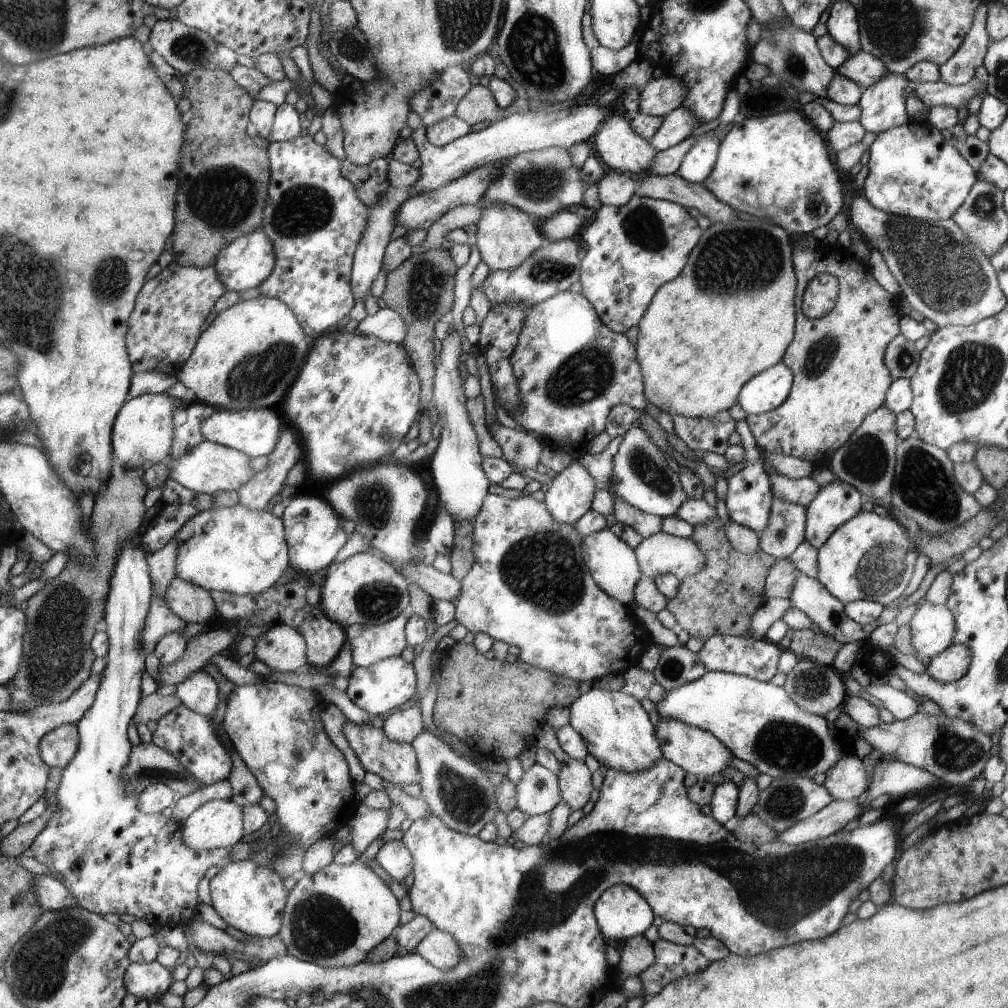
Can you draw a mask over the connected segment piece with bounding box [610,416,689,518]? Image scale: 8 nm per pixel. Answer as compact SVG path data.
M642 416L627 432L622 434L618 451L612 456L610 476L614 483L615 494L623 499L623 502L647 514L657 515L659 518L675 515L682 502L689 498L683 492L682 483L678 479L674 466L668 462L647 437L645 430L641 428L641 419Z

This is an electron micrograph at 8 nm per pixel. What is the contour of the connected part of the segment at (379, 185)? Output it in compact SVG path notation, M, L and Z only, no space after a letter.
M347 158L343 159L341 171L367 207L372 207L388 187L386 170L388 158L378 158L366 165L356 165Z

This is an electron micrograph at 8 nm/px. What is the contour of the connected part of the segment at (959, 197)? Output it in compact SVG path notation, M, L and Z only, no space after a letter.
M908 119L898 127L877 133L868 147L868 173L861 188L863 198L880 211L919 220L950 219L977 180L968 162L941 136L938 129L925 119Z

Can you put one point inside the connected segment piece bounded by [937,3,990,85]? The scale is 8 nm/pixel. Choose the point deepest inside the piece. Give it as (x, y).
(958, 69)

